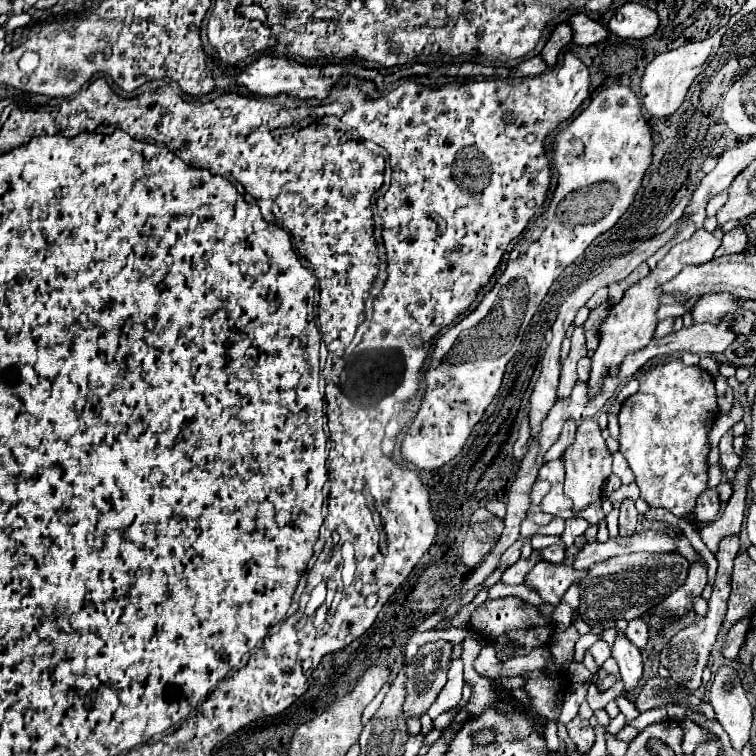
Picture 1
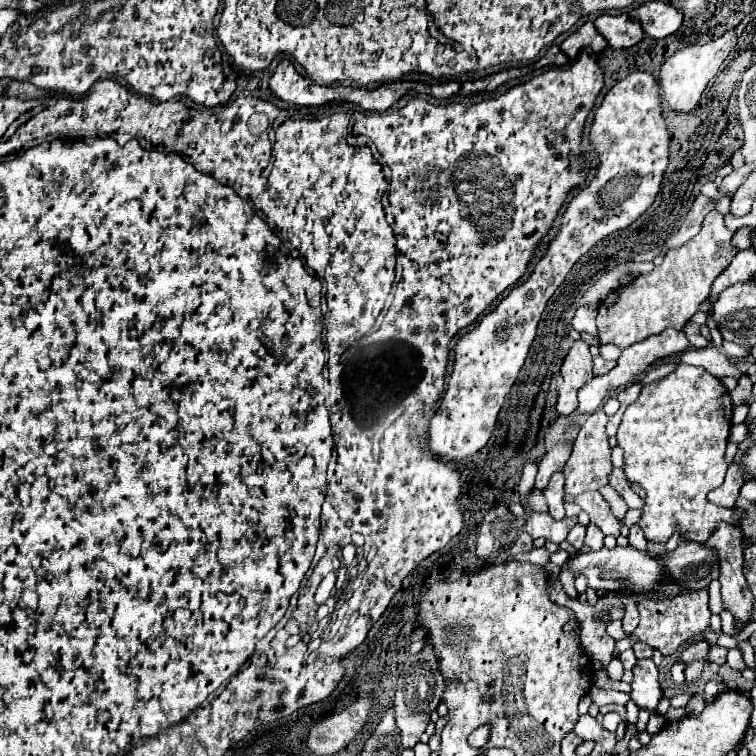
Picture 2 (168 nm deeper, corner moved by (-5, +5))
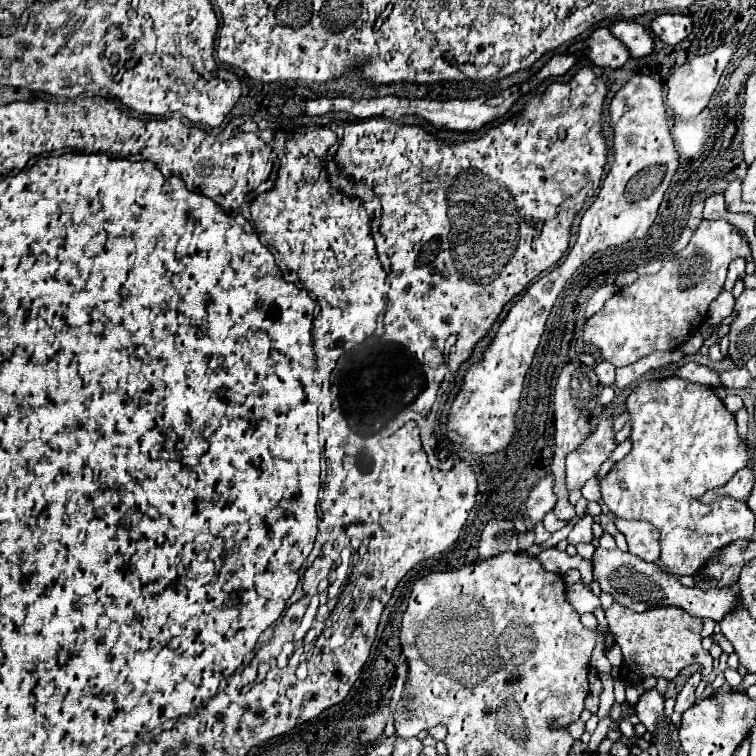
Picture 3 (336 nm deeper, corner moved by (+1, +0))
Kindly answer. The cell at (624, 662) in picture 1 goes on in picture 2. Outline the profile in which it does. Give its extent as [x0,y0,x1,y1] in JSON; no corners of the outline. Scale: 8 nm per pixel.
[631,658,663,714]

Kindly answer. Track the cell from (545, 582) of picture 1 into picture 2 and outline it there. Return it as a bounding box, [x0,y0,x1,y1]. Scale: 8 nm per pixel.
[567,546,661,592]

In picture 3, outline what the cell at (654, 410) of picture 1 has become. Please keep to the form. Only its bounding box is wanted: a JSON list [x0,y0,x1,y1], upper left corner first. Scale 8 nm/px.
[601,375,755,577]

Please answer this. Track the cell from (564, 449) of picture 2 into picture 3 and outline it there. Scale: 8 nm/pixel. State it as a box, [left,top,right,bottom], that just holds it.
[525,473,557,525]

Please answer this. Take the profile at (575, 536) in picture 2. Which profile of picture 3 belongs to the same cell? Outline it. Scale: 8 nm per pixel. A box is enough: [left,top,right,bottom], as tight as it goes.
[569,515,593,545]

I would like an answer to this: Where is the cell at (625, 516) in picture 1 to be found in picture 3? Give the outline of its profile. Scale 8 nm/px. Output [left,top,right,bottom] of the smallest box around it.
[619,521,659,563]

